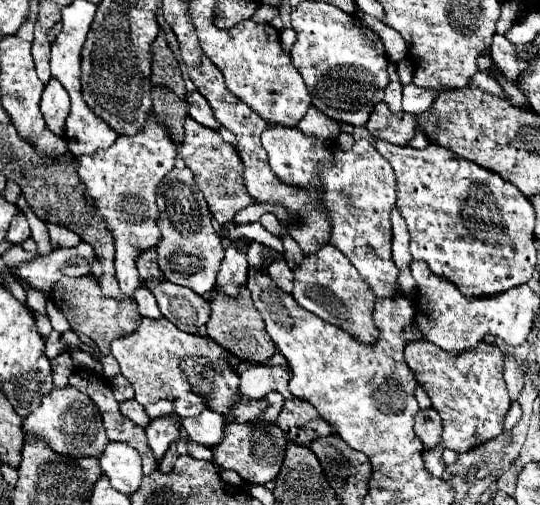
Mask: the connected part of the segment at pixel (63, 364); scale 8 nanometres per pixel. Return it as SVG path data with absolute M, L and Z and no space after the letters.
M64 352L64 354L56 356L56 358L52 358L52 360L50 360L50 364L52 364L54 386L56 386L56 388L62 388L62 386L66 386L66 384L68 384L68 378L70 378L70 374L74 372L74 364L72 364L72 358L70 358L70 354L68 354L68 352Z

